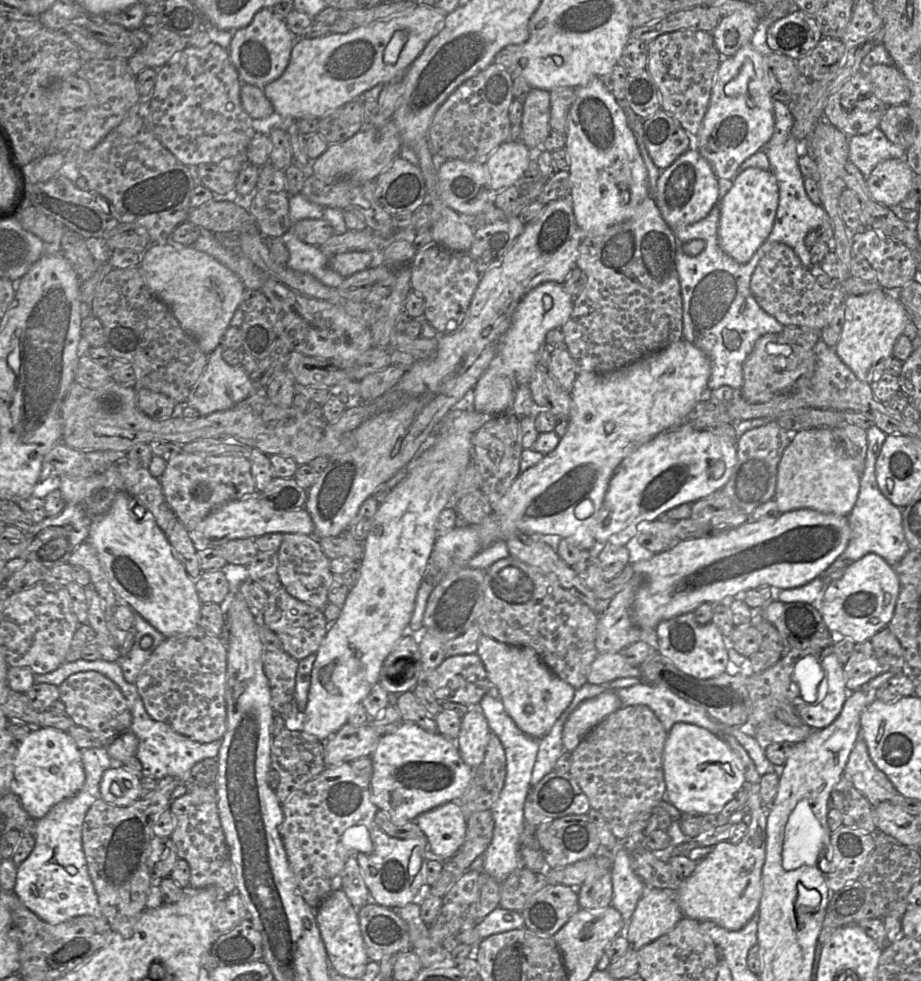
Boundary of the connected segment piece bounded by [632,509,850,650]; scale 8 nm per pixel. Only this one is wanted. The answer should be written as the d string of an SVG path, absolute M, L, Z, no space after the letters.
M797 509L780 513L773 519L749 520L736 528L680 541L672 548L632 563L634 573L643 579L634 599L633 617L637 626L645 634L651 635L656 650L655 630L660 622L693 612L704 603L726 603L730 599L740 598L745 591L759 586L774 590L803 586L818 577L844 552L849 539L847 517Z

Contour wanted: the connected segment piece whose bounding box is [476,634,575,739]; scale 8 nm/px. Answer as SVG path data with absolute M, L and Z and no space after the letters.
M482 634L476 654L483 662L490 683L497 687L499 699L519 729L537 739L547 735L570 705L575 688L552 673L530 647L505 644Z

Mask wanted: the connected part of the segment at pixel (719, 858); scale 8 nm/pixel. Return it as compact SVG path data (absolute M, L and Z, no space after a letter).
M746 781L744 787L748 799L746 807L751 814L747 833L738 843L719 842L713 850L697 862L691 876L682 879L674 894L684 917L712 921L731 931L737 931L757 913L762 895L762 869L766 855L766 824L768 808L759 794L759 783Z

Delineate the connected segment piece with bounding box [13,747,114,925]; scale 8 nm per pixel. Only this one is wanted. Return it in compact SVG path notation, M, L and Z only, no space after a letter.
M106 747L81 749L81 756L86 774L83 787L76 794L54 805L44 817L37 820L35 847L28 858L17 867L13 890L29 910L52 925L58 925L77 916L103 917L83 851L82 828L90 807L96 801L102 800L100 782L104 772L114 765L114 760L109 756Z

